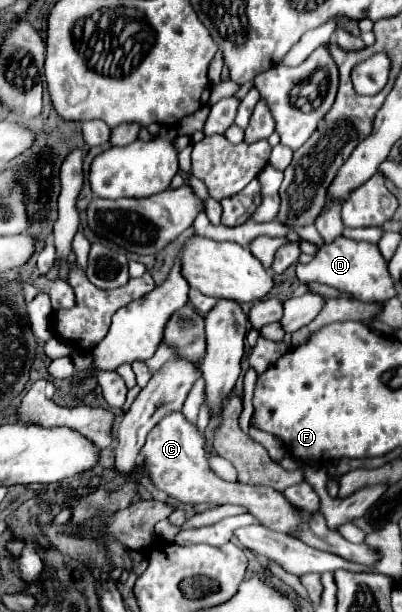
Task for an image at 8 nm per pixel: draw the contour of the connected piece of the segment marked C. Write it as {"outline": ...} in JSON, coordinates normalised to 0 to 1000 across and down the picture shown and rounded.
{"outline":[[[433,672],[423,678],[413,678],[408,685],[398,685],[398,691],[368,708],[368,717],[363,717],[363,727],[353,730],[353,747],[373,766],[373,783],[388,789],[393,799],[413,802],[423,812],[438,812],[443,819],[458,819],[458,822],[537,822],[537,825],[552,825],[552,822],[582,822],[582,825],[607,825],[617,828],[617,835],[667,864],[682,864],[682,868],[697,868],[697,871],[711,871],[711,874],[726,874],[746,884],[756,884],[761,891],[781,894],[781,897],[796,897],[796,900],[816,900],[816,904],[831,904],[831,907],[846,907],[856,913],[871,913],[881,920],[900,920],[900,923],[915,923],[925,926],[935,920],[935,904],[920,900],[905,887],[896,891],[881,891],[871,884],[861,884],[841,868],[821,868],[811,861],[811,851],[801,848],[801,838],[796,835],[781,835],[781,838],[766,838],[766,835],[751,835],[741,828],[731,828],[726,822],[716,822],[716,815],[677,799],[677,796],[662,796],[662,792],[617,792],[617,789],[604,789],[614,792],[602,792],[602,789],[567,789],[547,779],[537,779],[522,763],[517,763],[517,753],[512,753],[512,740],[507,740],[507,714],[493,701],[488,691],[473,691],[453,672]]]}

